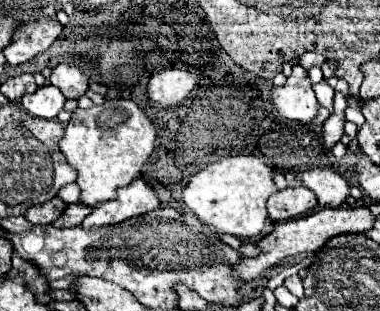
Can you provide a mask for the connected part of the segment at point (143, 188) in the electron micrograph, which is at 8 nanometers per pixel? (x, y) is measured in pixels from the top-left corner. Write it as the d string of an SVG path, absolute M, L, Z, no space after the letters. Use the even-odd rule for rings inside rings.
M136 178L126 188L118 188L118 196L114 200L98 204L98 208L94 208L90 216L86 216L82 226L90 228L118 224L132 216L146 214L158 206L160 206L158 192L144 178Z

